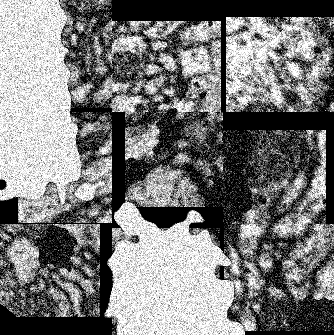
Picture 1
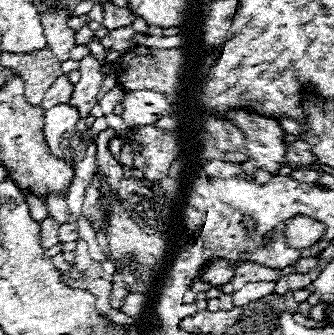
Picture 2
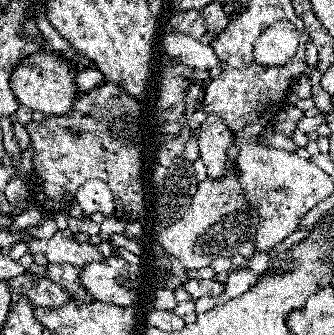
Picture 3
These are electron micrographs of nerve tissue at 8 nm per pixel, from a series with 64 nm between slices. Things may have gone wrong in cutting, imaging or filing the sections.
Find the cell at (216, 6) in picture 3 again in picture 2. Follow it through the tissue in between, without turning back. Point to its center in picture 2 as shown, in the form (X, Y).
(310, 177)

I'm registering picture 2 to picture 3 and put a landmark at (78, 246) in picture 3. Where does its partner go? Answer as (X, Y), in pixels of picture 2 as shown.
(91, 99)

